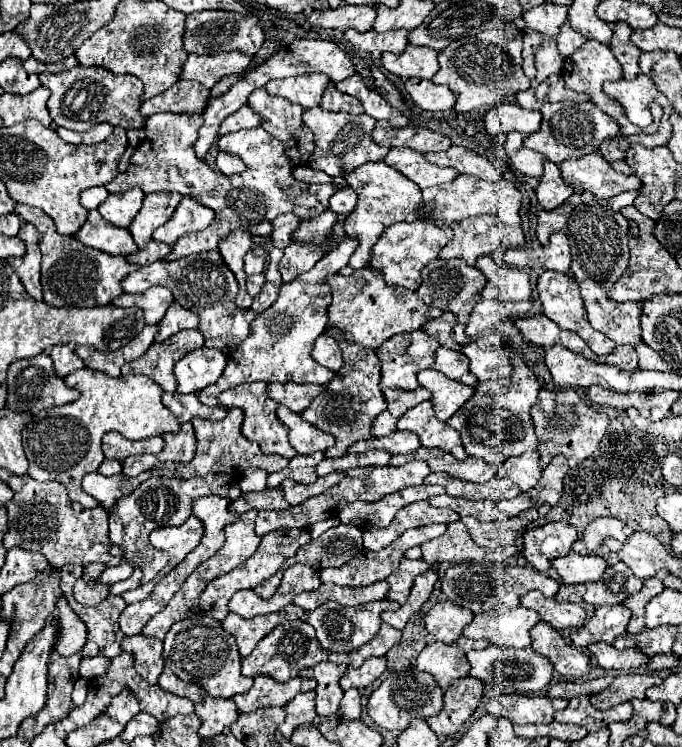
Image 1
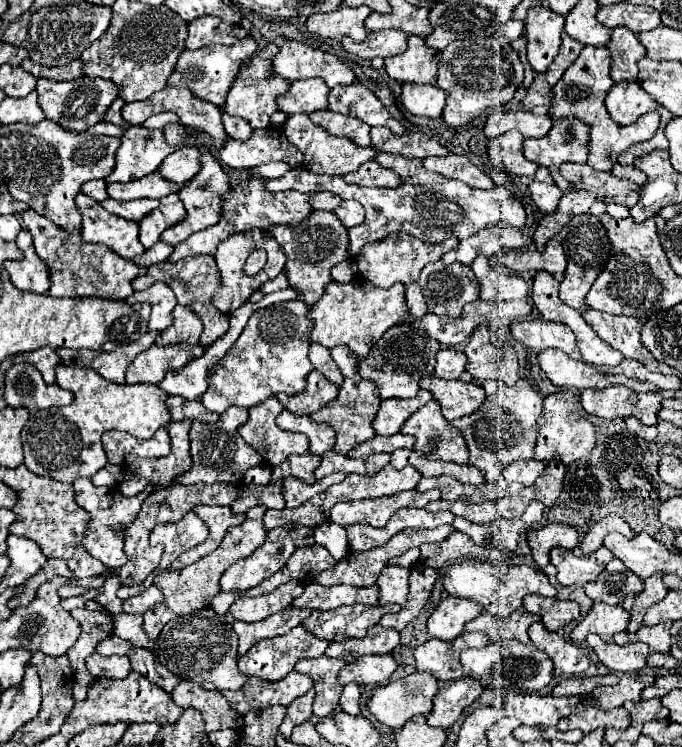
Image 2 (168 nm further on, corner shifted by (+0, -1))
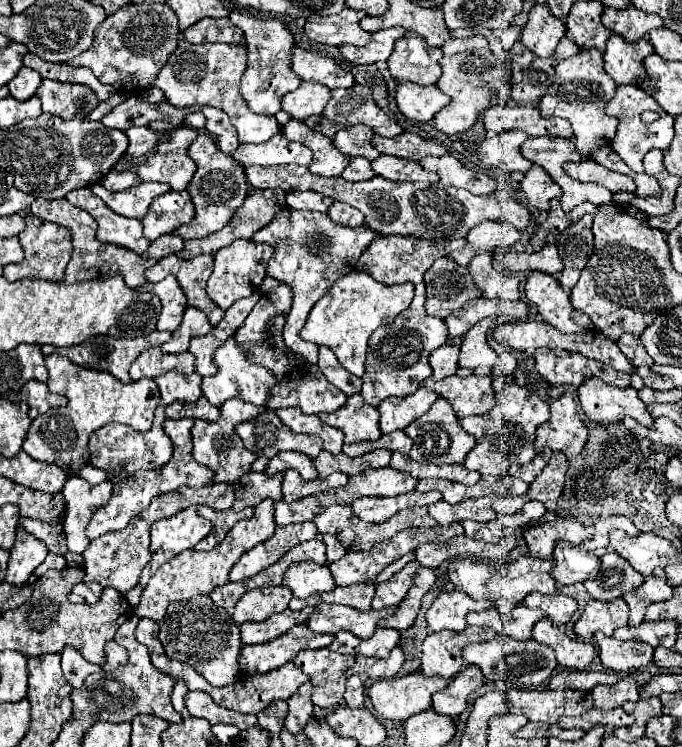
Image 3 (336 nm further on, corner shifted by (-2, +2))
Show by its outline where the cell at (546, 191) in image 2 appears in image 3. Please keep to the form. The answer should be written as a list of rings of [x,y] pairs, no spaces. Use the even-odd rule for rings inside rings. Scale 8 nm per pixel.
[[[532,164],[532,168],[524,174],[524,180],[520,182],[520,186],[528,202],[538,210],[548,210],[550,200],[562,192],[560,186],[556,186],[556,182],[552,182],[548,172],[538,164]]]

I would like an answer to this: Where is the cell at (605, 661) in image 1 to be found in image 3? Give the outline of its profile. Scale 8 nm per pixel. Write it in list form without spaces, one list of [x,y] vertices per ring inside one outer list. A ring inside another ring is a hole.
[[[602,632],[594,634],[598,646],[600,646],[600,660],[606,670],[610,672],[630,672],[646,666],[654,654],[654,648],[650,648],[644,642],[622,642],[614,636],[606,636]]]

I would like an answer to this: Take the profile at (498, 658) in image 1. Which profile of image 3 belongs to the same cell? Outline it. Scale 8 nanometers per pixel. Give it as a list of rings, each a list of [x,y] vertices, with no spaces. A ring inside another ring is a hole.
[[[496,634],[492,640],[482,642],[482,644],[470,644],[462,650],[462,654],[468,664],[476,664],[482,668],[482,674],[486,680],[508,682],[512,686],[538,686],[546,678],[550,678],[554,668],[558,666],[552,648],[534,640],[520,642],[504,634]]]

